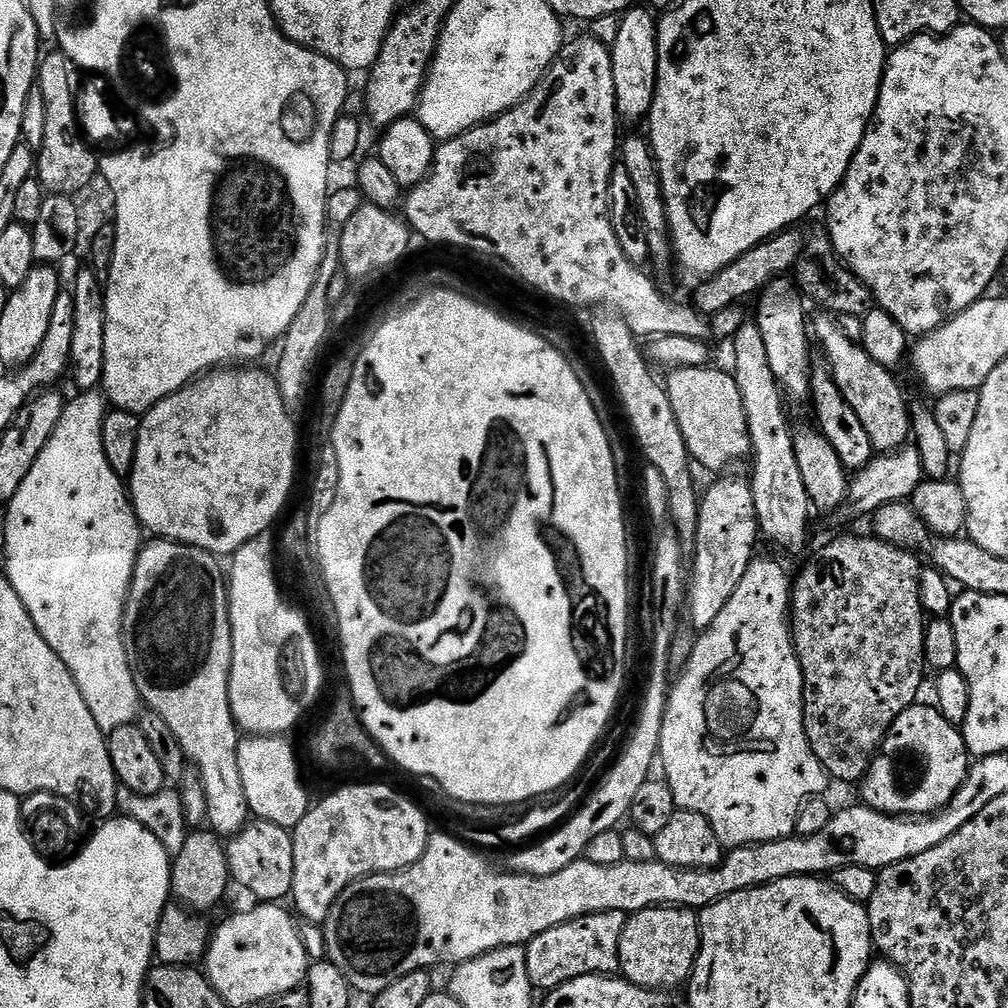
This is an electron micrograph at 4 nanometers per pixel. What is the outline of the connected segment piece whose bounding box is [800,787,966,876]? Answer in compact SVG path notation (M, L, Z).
M961 787L945 807L922 816L893 816L857 804L850 810L833 813L825 829L817 834L802 836L804 870L808 875L824 876L846 866L866 866L876 872L933 849L965 824L964 789Z

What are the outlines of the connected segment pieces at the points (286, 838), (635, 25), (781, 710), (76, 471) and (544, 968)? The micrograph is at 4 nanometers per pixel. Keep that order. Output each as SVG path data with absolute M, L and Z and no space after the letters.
M256 820L245 824L242 831L236 833L227 841L226 851L228 853L228 871L231 879L236 880L248 892L253 892L260 902L280 902L291 897L292 883L294 882L294 842L289 829L282 826L274 826L274 822Z
M629 7L616 28L616 37L610 40L616 110L623 119L625 116L628 120L643 121L652 108L652 99L656 96L656 67L658 66L656 26L658 20L647 7L645 8Z
M757 555L746 566L746 574L742 574L742 582L738 582L738 590L730 594L730 602L722 606L722 614L714 618L709 628L703 629L695 637L692 652L687 663L683 665L684 673L676 685L671 685L668 692L668 705L664 707L664 721L662 722L662 738L660 739L659 767L664 767L663 779L668 781L670 790L674 790L677 809L686 812L697 812L706 817L710 826L714 826L714 834L718 834L725 849L741 848L747 844L765 844L771 840L785 840L796 831L796 819L800 807L806 800L821 795L829 782L828 771L818 762L810 742L806 738L804 729L804 679L802 666L796 657L796 646L792 642L790 627L790 576L776 560L768 556Z
M84 390L65 403L62 410L62 418L58 418L58 426L54 426L54 434L46 446L42 446L42 454L38 454L38 462L34 462L34 467L30 469L30 474L26 474L26 479L22 481L22 486L14 494L12 500L7 501L8 513L4 516L4 564L8 581L14 586L18 598L26 606L34 626L46 638L48 645L66 662L78 690L82 690L84 704L90 706L90 714L94 714L94 722L105 734L118 730L118 726L126 726L137 719L138 709L142 701L140 692L136 689L136 683L132 677L132 671L126 658L124 649L124 634L121 632L122 618L124 617L124 599L128 597L128 586L132 581L132 570L136 565L136 557L140 554L142 539L142 525L136 517L136 511L132 509L130 503L130 493L125 481L114 470L110 470L110 462L106 462L106 450L102 450L102 422L106 415L106 397L100 390Z
M595 912L562 922L529 940L526 954L526 974L533 989L551 990L583 976L610 976L620 972L618 946L629 913Z

